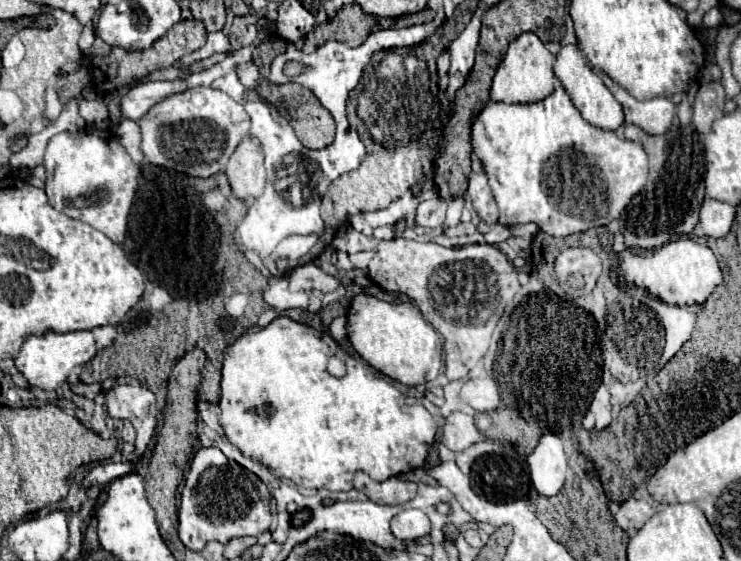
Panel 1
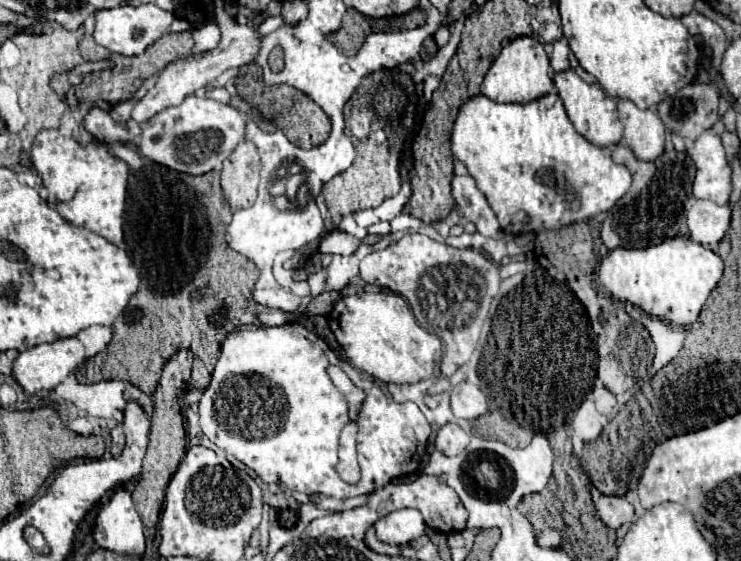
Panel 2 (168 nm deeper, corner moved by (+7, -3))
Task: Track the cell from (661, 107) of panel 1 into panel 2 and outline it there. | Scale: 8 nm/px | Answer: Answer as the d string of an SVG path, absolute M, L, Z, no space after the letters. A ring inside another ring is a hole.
M619 99L617 107L619 107L619 119L625 125L623 141L625 141L625 145L629 145L633 155L639 161L659 159L665 151L665 127L663 127L663 123L659 123L659 115L655 115L655 111L649 111L649 109L639 109L627 99Z

